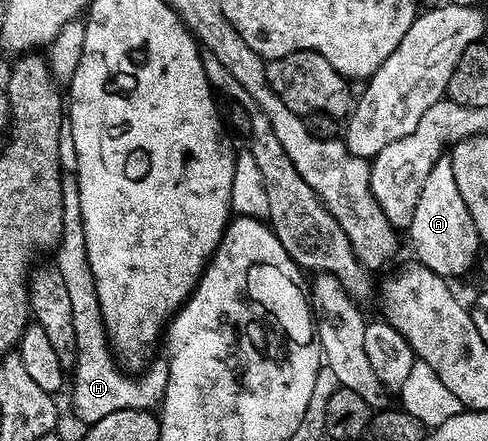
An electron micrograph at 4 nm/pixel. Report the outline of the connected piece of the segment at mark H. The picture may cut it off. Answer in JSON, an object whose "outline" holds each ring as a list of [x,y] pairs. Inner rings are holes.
{"outline":[[[68,174],[63,177],[62,194],[63,224],[60,242],[54,252],[54,264],[58,272],[62,272],[62,280],[66,280],[66,292],[70,292],[70,308],[74,312],[76,360],[70,374],[72,410],[84,424],[93,424],[114,412],[152,410],[159,407],[164,396],[165,367],[153,365],[145,369],[139,377],[129,376],[118,365],[112,353],[104,327],[102,308],[98,304],[94,272],[90,272],[90,256],[86,252],[86,228],[82,224],[81,194],[75,175]]]}

